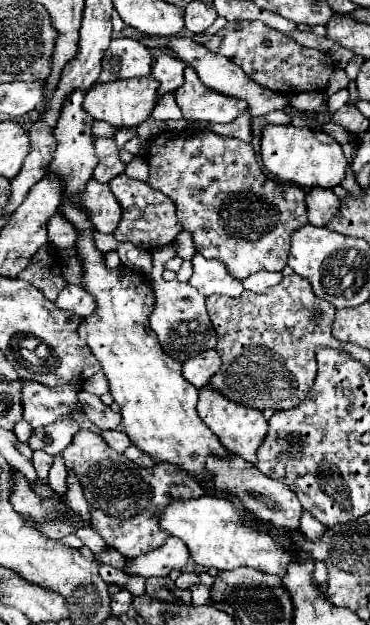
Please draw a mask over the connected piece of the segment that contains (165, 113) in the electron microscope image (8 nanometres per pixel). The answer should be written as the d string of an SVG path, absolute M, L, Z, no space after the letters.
M168 92L166 96L160 96L160 102L154 108L152 116L160 118L160 120L170 120L170 118L178 120L178 118L182 118L182 112L180 112L180 108L178 108L178 104L174 100L174 92Z

